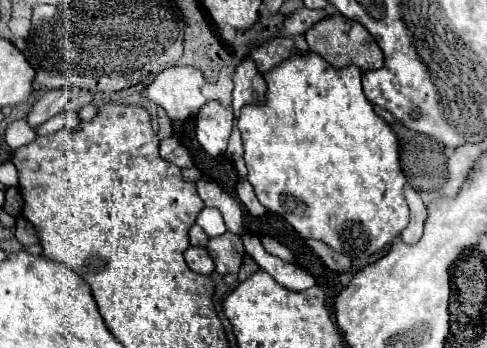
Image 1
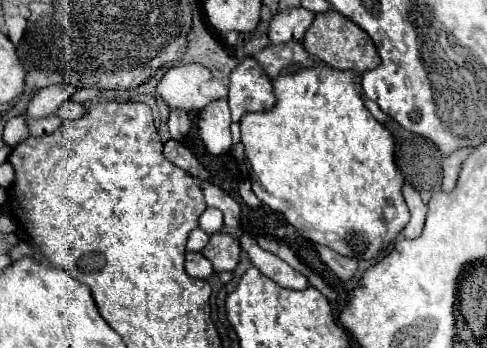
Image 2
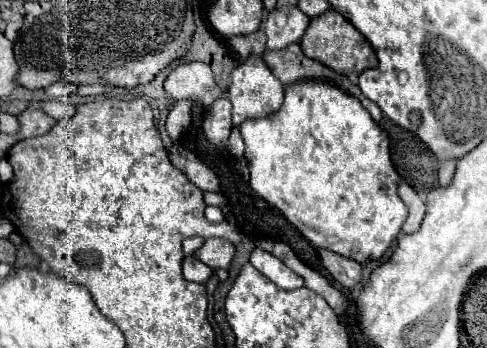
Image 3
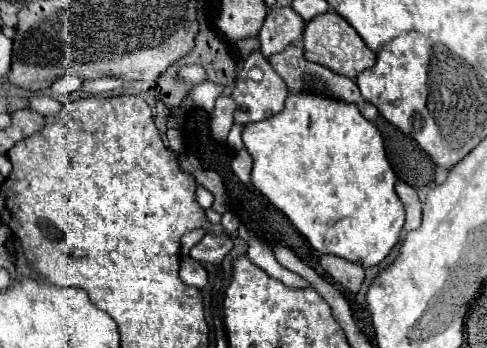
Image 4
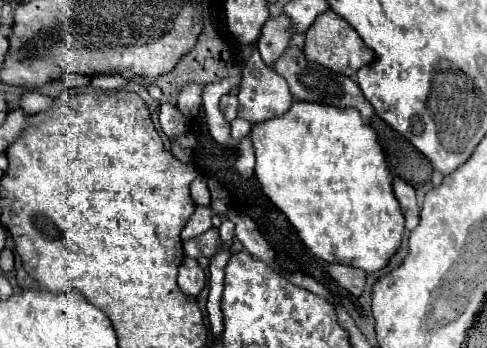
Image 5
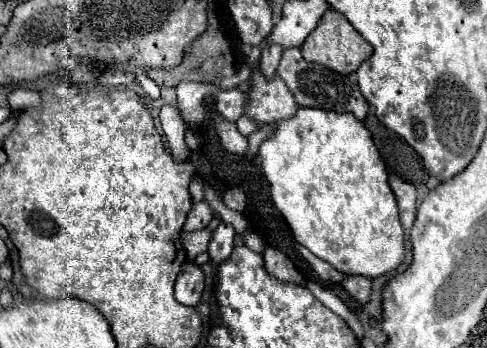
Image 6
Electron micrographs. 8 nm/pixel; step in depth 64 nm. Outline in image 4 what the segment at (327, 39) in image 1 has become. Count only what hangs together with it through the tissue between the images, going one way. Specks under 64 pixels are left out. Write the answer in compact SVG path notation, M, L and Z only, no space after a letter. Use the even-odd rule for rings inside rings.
M326 12L324 16L316 16L304 28L304 56L310 62L318 62L342 76L356 78L362 70L372 68L376 64L376 54L364 44L358 32L336 12ZM352 30L352 32L348 32Z

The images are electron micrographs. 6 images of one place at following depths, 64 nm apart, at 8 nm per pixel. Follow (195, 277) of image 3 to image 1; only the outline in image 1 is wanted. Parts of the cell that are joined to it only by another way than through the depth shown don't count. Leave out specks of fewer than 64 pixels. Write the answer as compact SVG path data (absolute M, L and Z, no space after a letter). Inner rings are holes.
M190 246L186 252L184 252L184 258L186 258L186 264L192 272L196 274L212 274L214 272L214 262L212 258L208 256L206 248L198 248L198 246Z

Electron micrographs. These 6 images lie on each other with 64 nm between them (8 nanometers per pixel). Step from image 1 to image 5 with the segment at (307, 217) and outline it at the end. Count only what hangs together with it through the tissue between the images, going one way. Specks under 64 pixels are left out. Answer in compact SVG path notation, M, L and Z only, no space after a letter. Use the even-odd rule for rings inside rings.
M296 100L284 116L256 124L250 136L256 150L256 178L264 194L290 220L300 240L316 258L326 264L360 268L368 274L388 266L402 244L404 216L392 194L392 174L376 132L362 122L356 110L338 110L334 106Z

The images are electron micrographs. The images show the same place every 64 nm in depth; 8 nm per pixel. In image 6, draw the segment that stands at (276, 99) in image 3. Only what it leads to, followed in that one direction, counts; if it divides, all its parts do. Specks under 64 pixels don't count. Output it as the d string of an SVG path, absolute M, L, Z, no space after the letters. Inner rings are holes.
M252 46L248 64L254 68L254 74L252 74L252 90L248 92L250 102L246 106L246 116L262 124L292 118L292 114L298 110L292 92L278 76L272 80L264 80L258 70L258 62L260 62L260 46Z

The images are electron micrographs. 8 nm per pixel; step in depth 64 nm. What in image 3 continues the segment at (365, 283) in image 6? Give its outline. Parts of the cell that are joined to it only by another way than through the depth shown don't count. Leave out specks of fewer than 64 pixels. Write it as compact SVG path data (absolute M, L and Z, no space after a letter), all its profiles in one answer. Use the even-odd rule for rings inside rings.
M320 250L320 260L322 260L324 268L330 272L330 276L346 288L354 288L362 278L360 264L350 258L344 258L330 250Z

